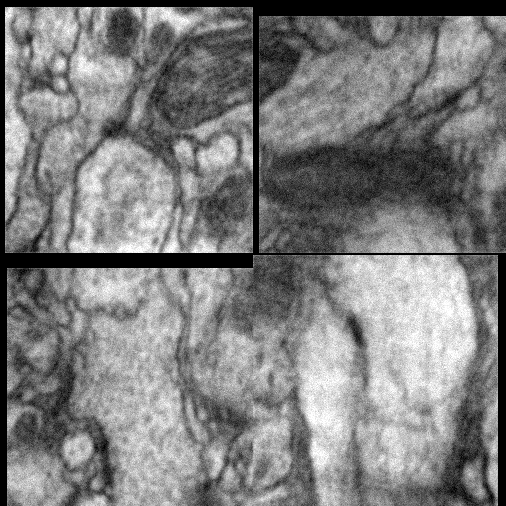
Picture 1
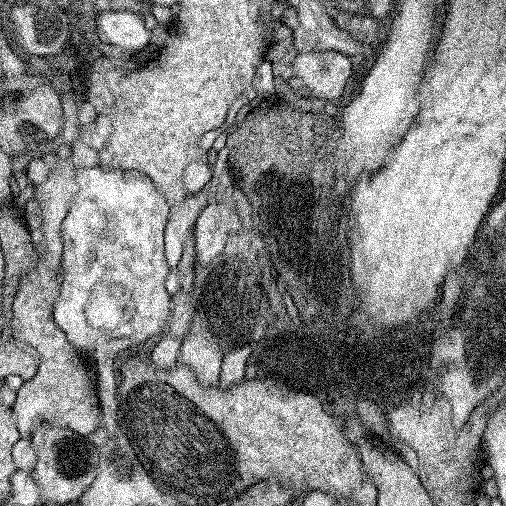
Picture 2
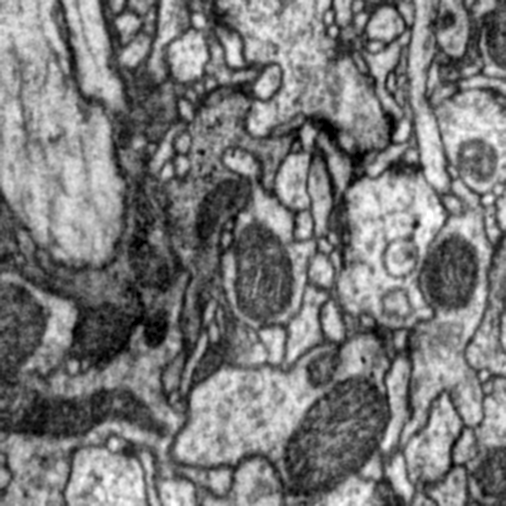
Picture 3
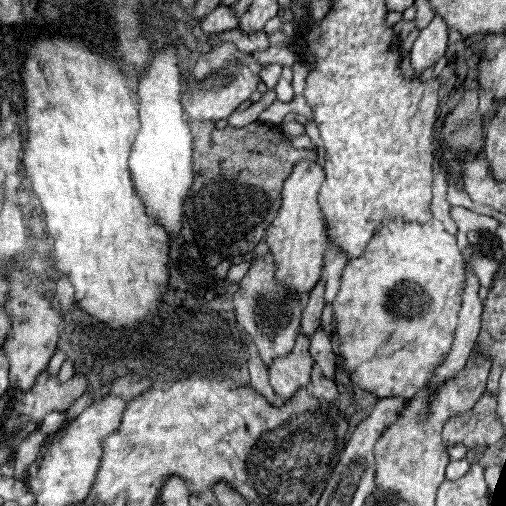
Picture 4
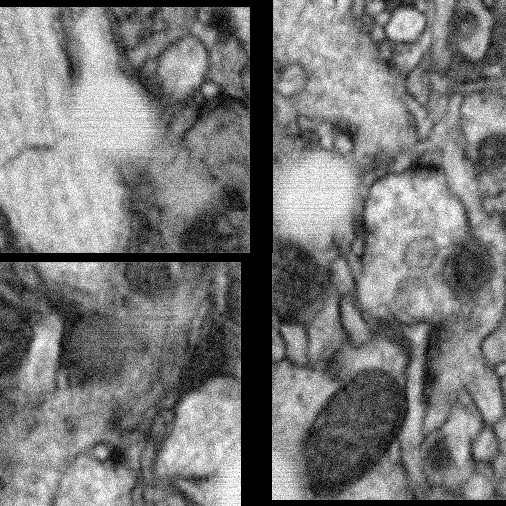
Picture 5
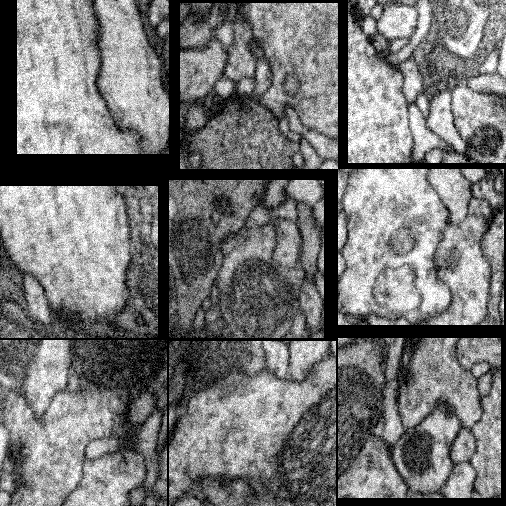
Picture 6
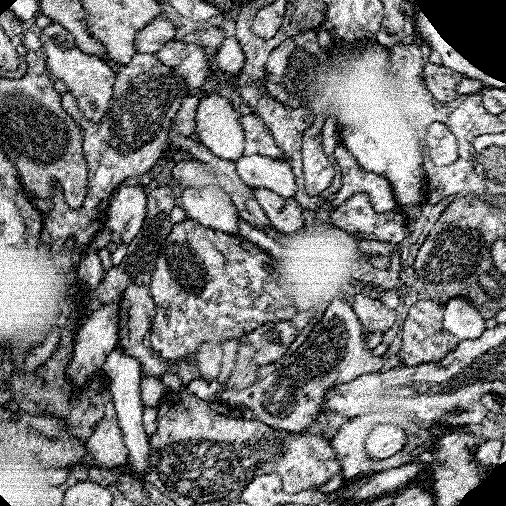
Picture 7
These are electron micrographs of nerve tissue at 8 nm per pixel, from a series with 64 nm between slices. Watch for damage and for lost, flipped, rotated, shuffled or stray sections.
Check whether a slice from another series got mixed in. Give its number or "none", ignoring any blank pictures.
7

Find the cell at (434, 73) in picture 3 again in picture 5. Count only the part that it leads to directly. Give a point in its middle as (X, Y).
(437, 115)

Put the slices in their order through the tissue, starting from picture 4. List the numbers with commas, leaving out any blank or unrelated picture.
4, 1, 2, 6, 5, 3

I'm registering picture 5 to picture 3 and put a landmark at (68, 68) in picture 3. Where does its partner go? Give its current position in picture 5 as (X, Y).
(65, 74)

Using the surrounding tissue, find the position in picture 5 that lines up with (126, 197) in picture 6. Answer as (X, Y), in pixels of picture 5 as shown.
(134, 186)

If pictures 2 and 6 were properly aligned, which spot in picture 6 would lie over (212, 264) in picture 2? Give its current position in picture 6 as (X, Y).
(285, 272)

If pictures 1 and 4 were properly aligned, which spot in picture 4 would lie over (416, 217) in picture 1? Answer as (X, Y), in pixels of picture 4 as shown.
(102, 294)

